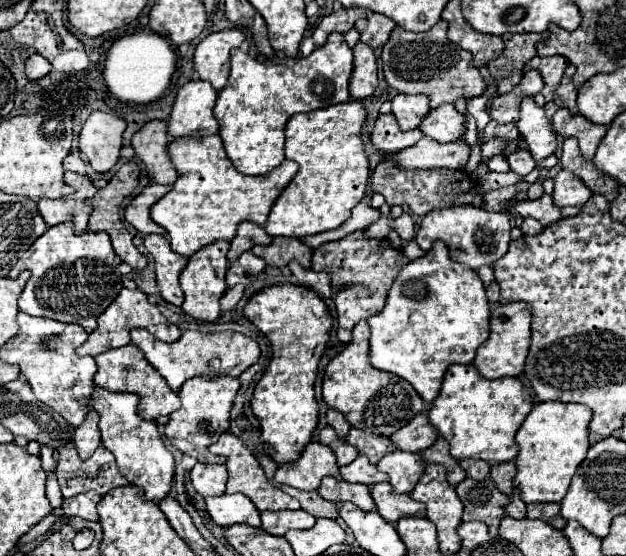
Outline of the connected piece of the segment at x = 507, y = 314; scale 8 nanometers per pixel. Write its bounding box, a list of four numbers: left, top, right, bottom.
[473,303,531,379]

